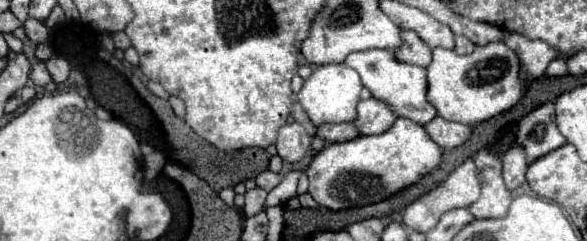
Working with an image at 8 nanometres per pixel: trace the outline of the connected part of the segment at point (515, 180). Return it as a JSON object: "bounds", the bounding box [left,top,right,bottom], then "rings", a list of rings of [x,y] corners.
{"bounds":[503,146,527,190],"rings":[[[513,146],[503,156],[503,178],[509,190],[519,188],[525,182],[527,172],[527,158],[523,146]]]}

